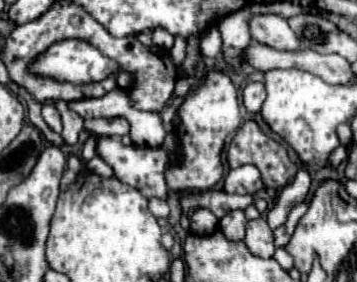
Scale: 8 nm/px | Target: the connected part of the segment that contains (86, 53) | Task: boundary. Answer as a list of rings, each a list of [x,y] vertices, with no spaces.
[[[65,39],[57,41],[51,47],[47,47],[43,53],[39,53],[31,63],[29,63],[29,73],[43,77],[43,79],[53,79],[53,81],[67,81],[73,85],[89,85],[89,83],[99,83],[105,77],[117,73],[121,67],[115,59],[107,57],[101,53],[95,45],[83,41],[83,39]]]

